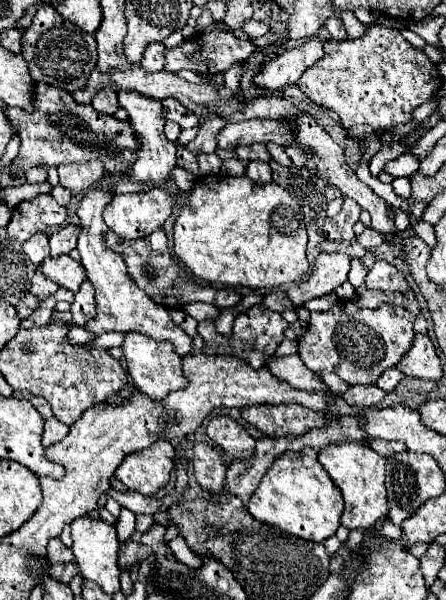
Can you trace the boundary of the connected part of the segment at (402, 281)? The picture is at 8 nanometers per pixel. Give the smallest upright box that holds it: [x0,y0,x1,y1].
[365,261,409,291]

